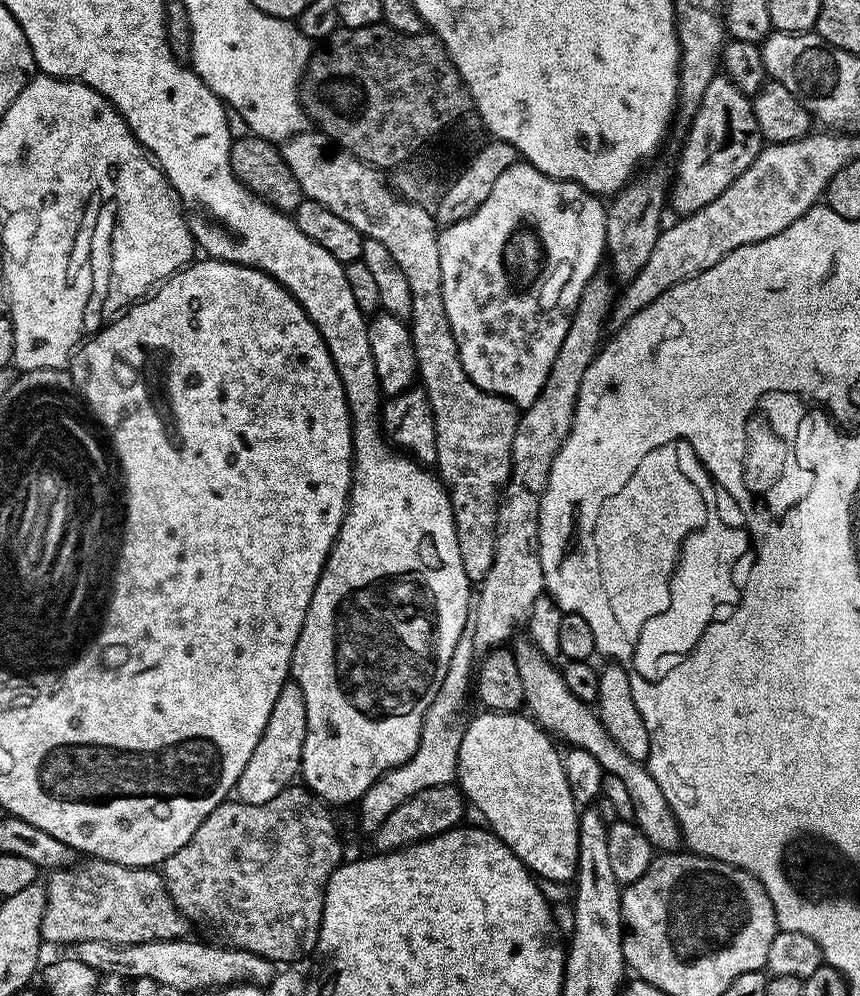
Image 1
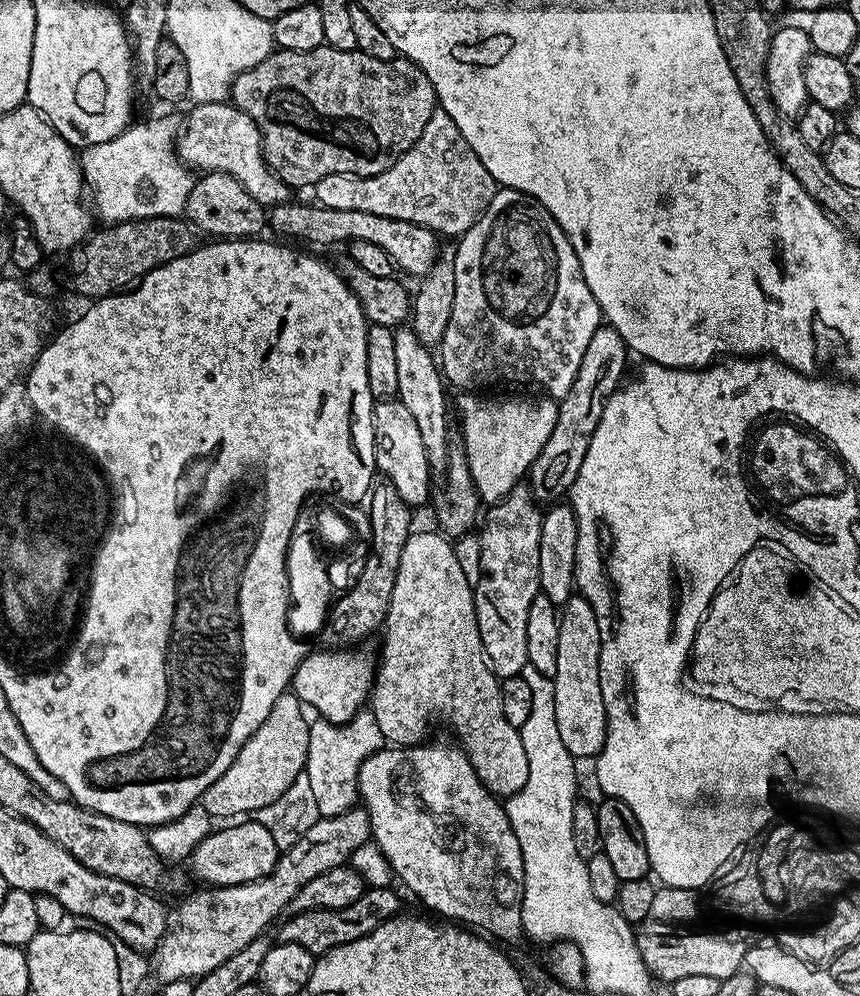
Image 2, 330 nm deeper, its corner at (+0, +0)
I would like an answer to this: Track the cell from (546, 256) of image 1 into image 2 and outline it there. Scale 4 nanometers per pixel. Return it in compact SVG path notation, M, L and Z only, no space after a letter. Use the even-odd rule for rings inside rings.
M500 188L486 206L486 210L459 237L454 258L454 310L450 310L450 322L446 325L446 334L438 345L438 363L440 371L447 383L456 390L496 390L499 384L537 384L537 389L543 390L553 398L565 396L574 386L574 378L578 374L578 366L582 366L582 354L586 354L586 345L594 338L594 330L602 326L602 313L594 294L590 294L590 286L586 286L586 278L582 278L582 270L578 262L578 254L574 254L574 246L566 238L562 226L542 206L525 192L513 188Z

